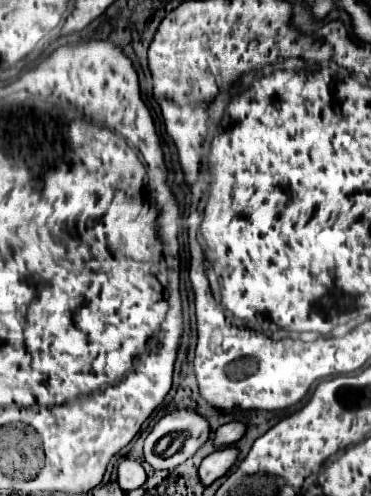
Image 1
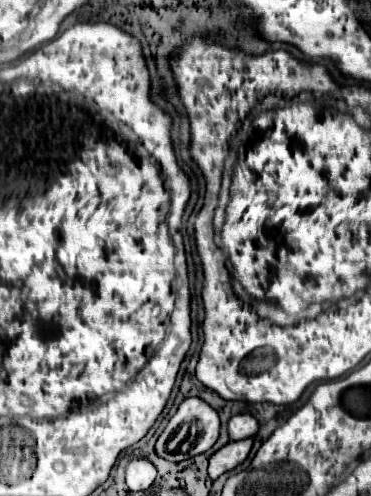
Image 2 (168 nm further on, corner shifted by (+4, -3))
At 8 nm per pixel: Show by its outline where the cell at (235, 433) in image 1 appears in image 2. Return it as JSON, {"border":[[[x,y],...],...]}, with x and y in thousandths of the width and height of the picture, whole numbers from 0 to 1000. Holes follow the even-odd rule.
{"border":[[[639,835],[612,851],[612,871],[617,871],[623,887],[677,883],[677,879],[687,879],[693,863],[698,863],[693,847],[682,839],[671,839],[671,835]]]}

